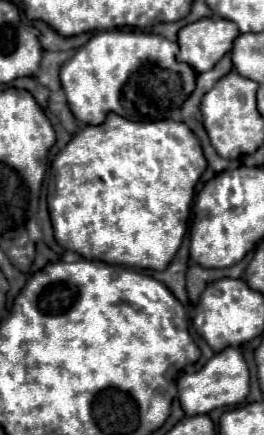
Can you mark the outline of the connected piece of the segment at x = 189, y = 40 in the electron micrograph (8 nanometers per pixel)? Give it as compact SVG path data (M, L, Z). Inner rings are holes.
M206 17L194 21L178 31L182 63L190 63L194 71L210 71L230 49L240 35L236 23L220 17Z

